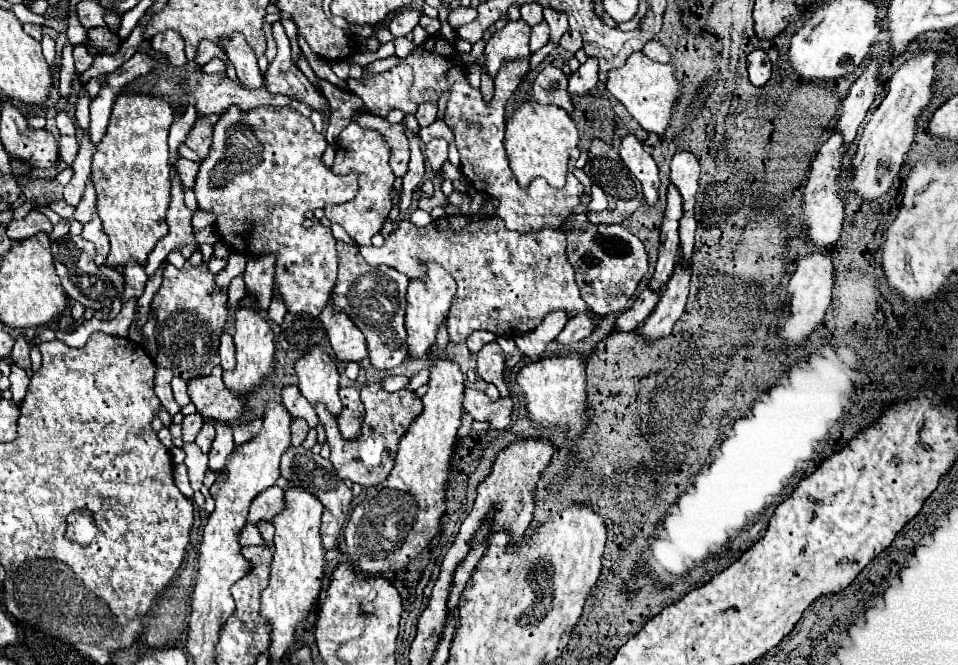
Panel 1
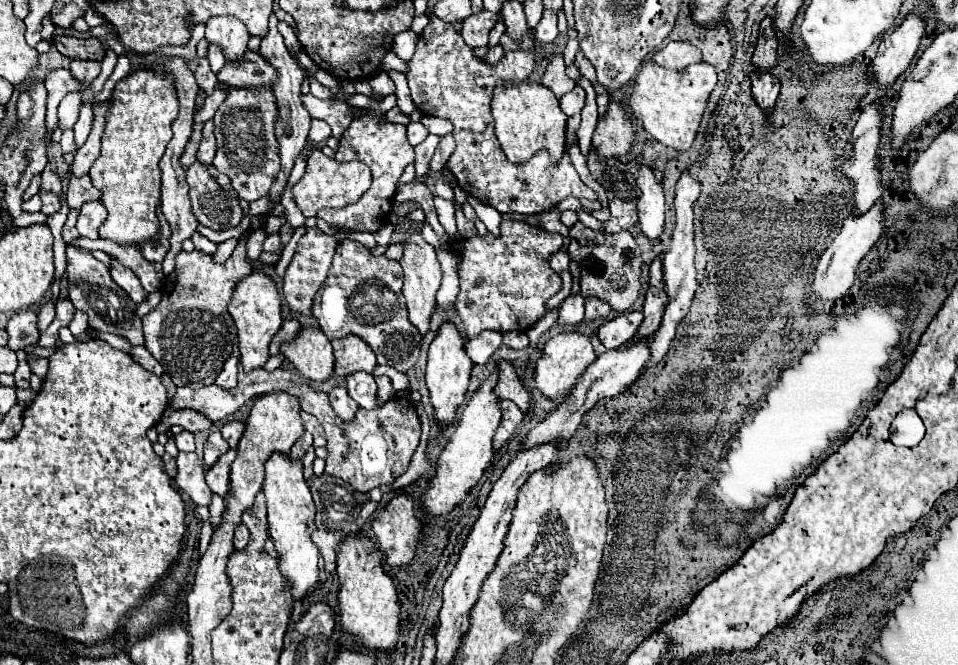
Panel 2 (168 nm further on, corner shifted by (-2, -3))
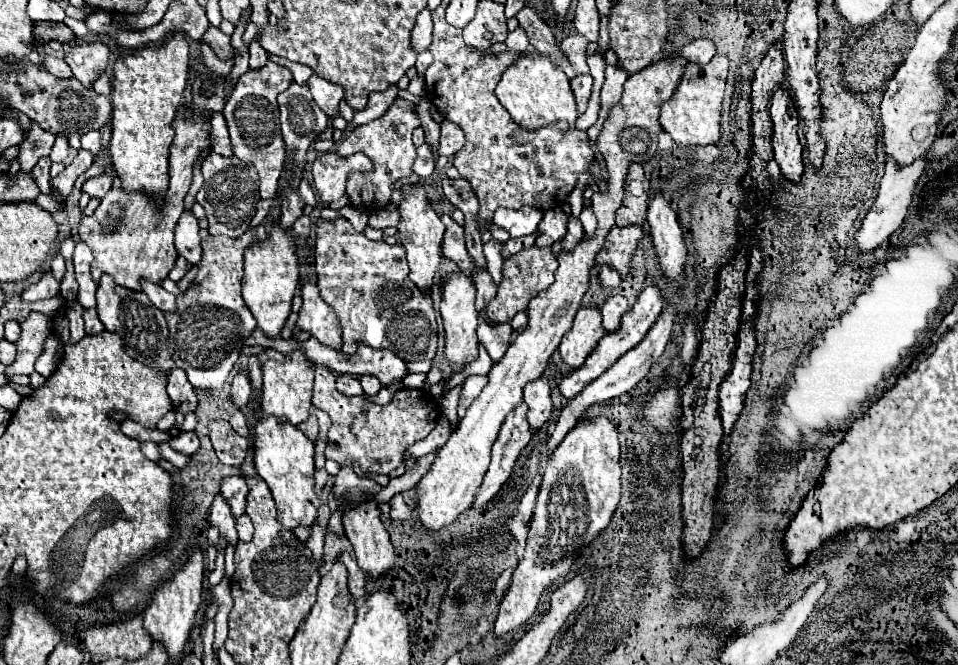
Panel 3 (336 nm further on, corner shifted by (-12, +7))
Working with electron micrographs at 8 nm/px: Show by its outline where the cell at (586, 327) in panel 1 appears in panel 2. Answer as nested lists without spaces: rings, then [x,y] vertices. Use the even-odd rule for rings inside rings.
[[[586,301],[586,317],[584,317],[584,321],[582,323],[590,323],[590,321],[596,321],[598,317],[604,317],[604,315],[608,315],[610,313],[610,309],[608,309],[608,305],[604,305],[602,301]]]

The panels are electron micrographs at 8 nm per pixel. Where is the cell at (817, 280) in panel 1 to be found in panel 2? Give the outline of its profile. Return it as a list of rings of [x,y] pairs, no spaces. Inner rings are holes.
[[[876,201],[868,213],[864,213],[860,217],[850,217],[844,221],[842,229],[832,239],[830,247],[818,259],[818,265],[814,271],[814,281],[812,281],[812,295],[816,299],[836,301],[836,299],[842,299],[850,291],[860,259],[870,251],[870,247],[878,241],[878,237],[882,233],[882,219],[884,219],[882,217],[882,203]]]

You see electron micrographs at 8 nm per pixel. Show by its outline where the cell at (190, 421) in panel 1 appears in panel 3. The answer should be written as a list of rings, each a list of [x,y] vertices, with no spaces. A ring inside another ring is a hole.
[[[188,431],[188,433],[180,433],[176,435],[172,441],[170,441],[170,447],[174,447],[176,451],[180,451],[182,455],[192,455],[196,449],[198,449],[198,437],[194,431]]]

